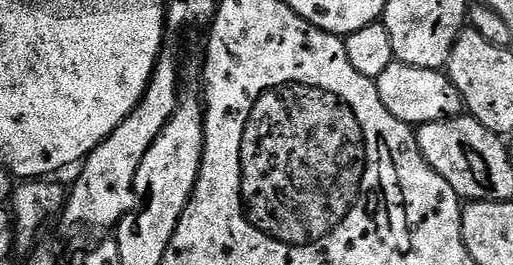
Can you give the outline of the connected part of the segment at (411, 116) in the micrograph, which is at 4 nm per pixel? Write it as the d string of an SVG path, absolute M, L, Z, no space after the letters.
M395 61L387 65L387 69L383 69L383 73L375 82L383 105L387 105L389 112L404 123L420 125L431 121L456 119L462 114L463 104L459 89L450 81L444 70L419 69L415 65Z

